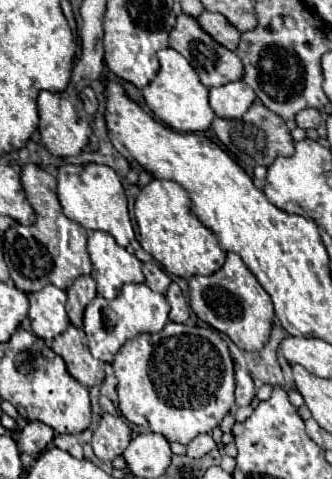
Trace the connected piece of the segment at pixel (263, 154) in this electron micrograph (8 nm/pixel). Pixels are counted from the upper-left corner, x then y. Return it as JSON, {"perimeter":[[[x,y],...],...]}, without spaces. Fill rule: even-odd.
{"perimeter":[[[254,101],[242,119],[230,121],[230,119],[216,117],[212,121],[212,129],[230,155],[248,157],[248,159],[236,159],[242,167],[256,167],[256,165],[270,167],[274,163],[274,157],[280,157],[280,155],[290,157],[294,153],[294,139],[290,135],[290,129],[286,127],[284,119],[278,117],[276,113],[272,113],[270,109],[266,109],[260,101]]]}

